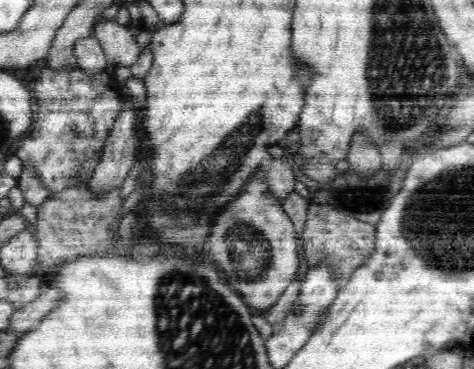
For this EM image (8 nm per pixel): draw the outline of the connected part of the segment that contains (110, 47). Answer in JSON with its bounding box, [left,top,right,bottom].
[92,18,140,66]

